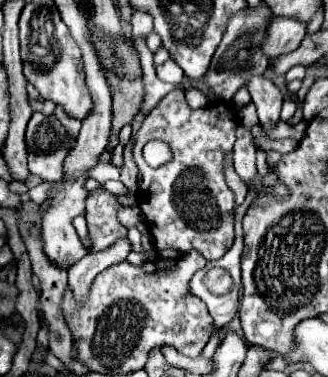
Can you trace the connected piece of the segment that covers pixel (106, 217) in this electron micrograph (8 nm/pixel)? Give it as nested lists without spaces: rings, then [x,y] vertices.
[[[104,186],[88,194],[84,214],[88,222],[88,238],[92,242],[88,248],[90,254],[108,250],[112,242],[128,236],[128,228],[118,222],[118,208],[122,208],[120,200]]]

